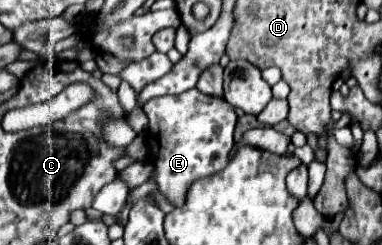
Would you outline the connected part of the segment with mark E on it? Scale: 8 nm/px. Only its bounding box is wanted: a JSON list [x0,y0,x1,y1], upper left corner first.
[144,89,236,205]

